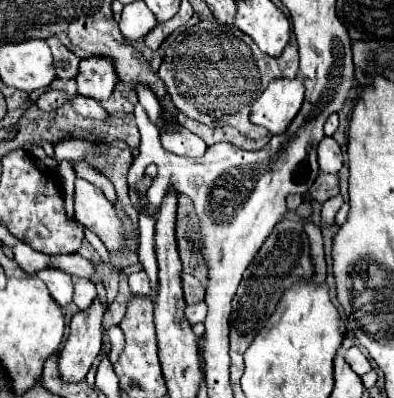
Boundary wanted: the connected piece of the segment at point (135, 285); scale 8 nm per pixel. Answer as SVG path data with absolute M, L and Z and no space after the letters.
M145 271L129 275L129 287L135 295L149 295L151 293L151 285L149 285L149 279L147 279Z

